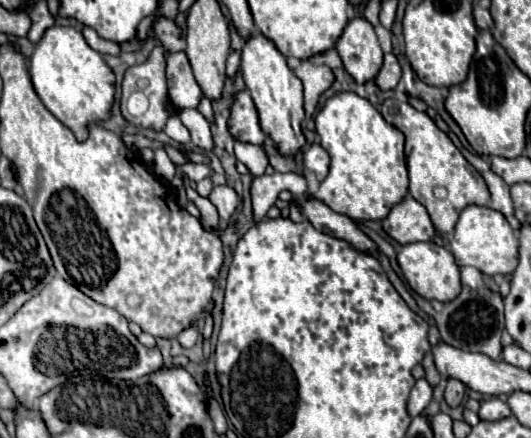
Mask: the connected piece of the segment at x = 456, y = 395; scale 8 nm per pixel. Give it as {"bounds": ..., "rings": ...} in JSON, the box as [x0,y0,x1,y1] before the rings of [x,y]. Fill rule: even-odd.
{"bounds":[444,379,466,407],"rings":[[[448,379],[448,387],[444,391],[444,399],[446,399],[446,403],[450,407],[458,407],[462,403],[462,399],[464,399],[464,393],[466,393],[466,387],[460,381]]]}

